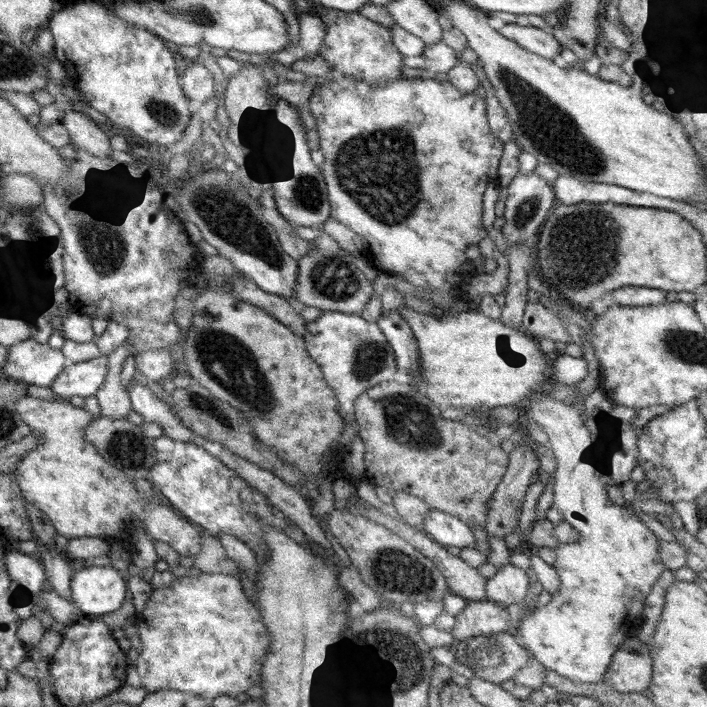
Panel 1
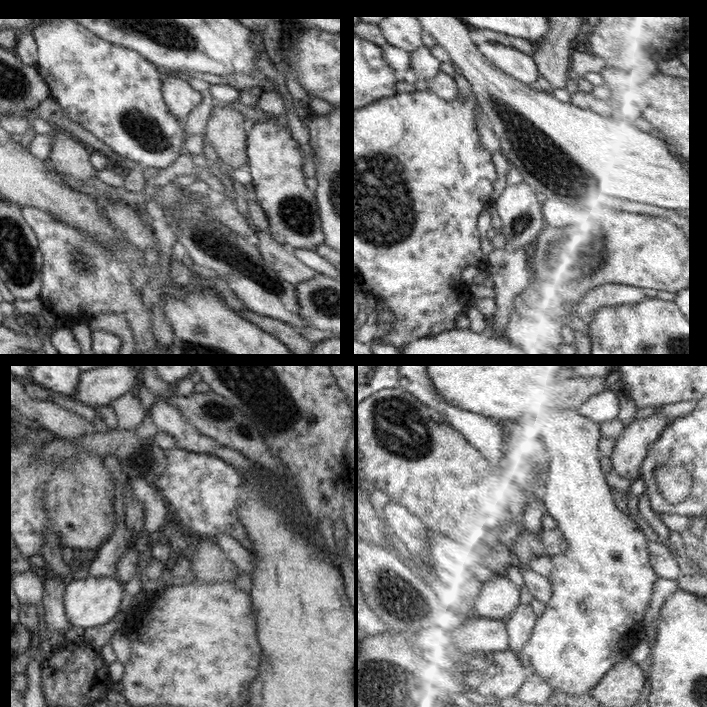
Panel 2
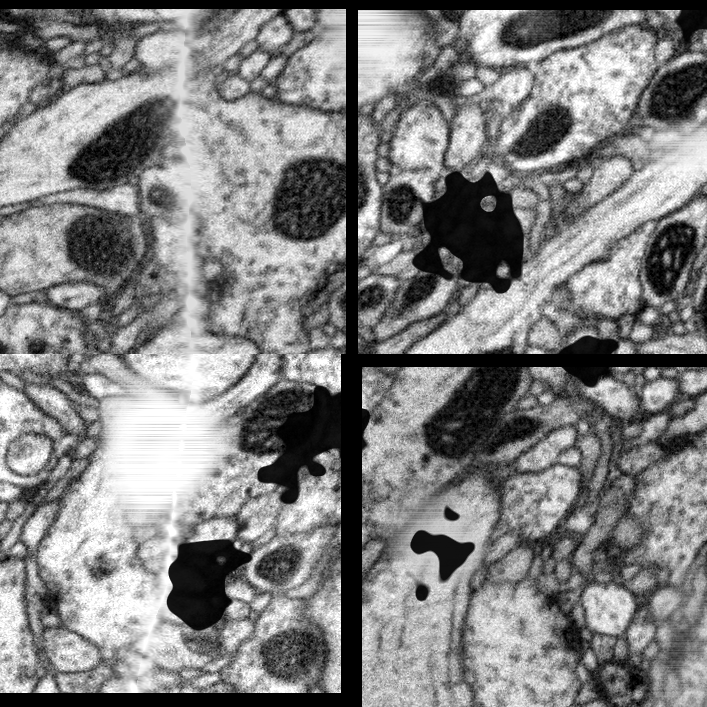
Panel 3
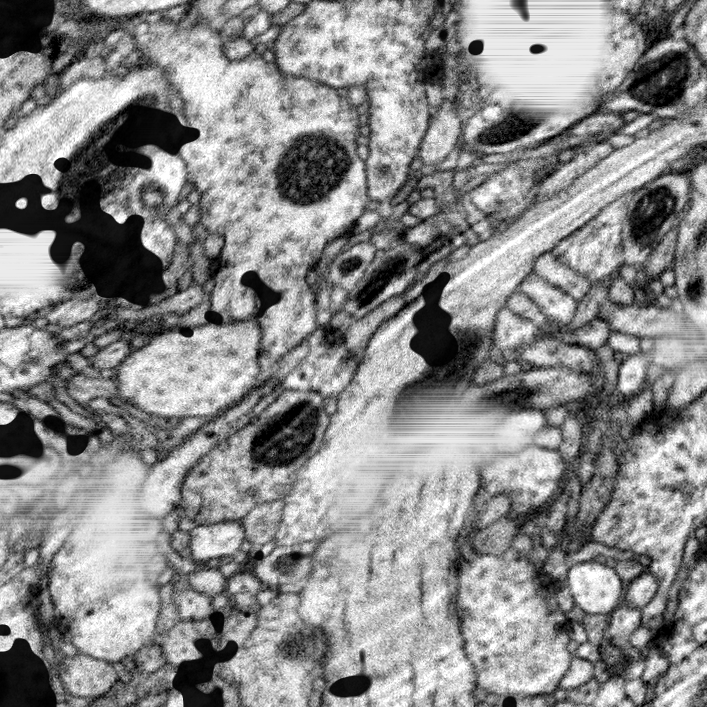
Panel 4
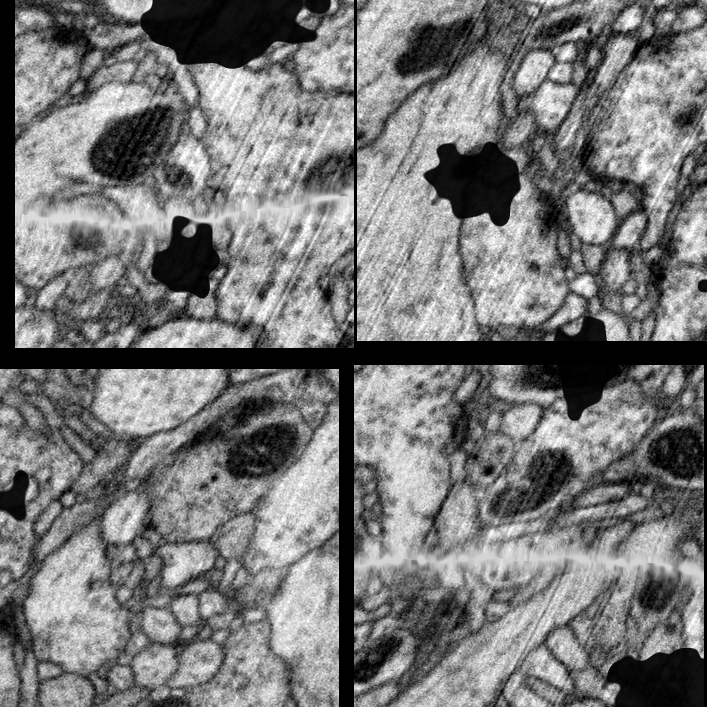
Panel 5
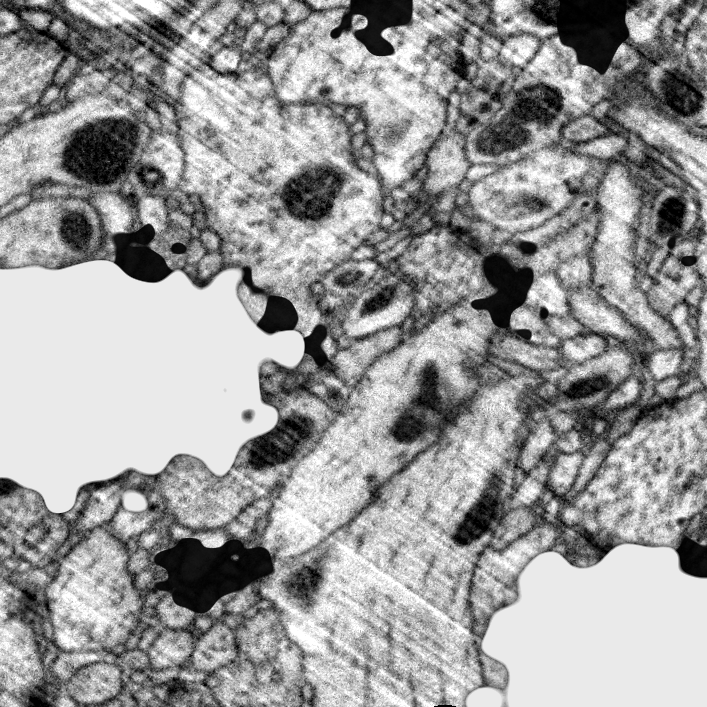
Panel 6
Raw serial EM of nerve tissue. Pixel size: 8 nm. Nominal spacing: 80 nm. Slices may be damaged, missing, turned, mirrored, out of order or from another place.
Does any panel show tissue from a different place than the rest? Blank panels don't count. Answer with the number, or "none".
none

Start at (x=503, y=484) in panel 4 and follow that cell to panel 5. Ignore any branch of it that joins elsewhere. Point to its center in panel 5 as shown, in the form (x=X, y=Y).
(x=550, y=103)

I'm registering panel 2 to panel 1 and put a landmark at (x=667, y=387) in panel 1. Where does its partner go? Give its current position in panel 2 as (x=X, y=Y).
(x=677, y=386)

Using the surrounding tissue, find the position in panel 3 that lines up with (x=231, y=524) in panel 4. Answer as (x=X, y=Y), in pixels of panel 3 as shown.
(x=217, y=521)

